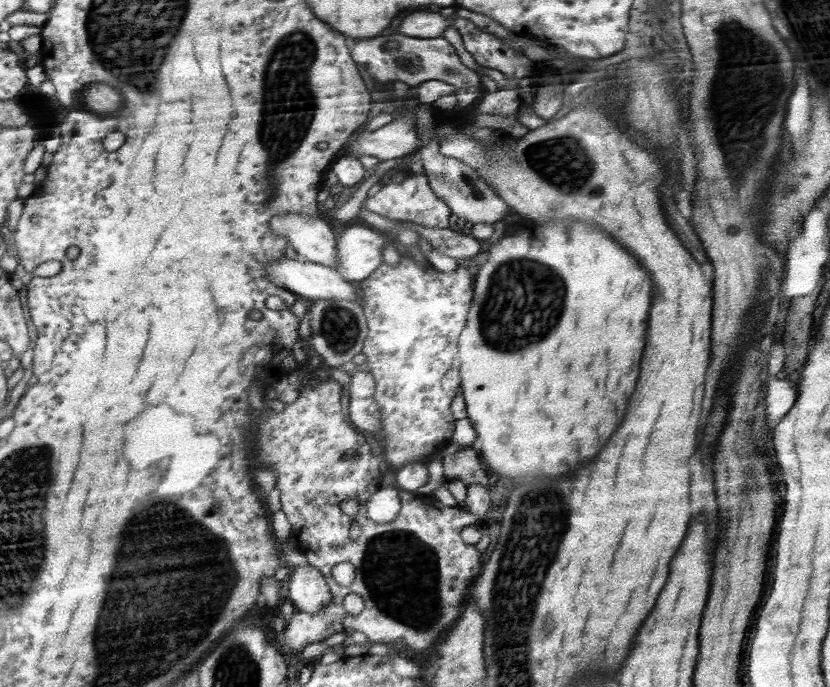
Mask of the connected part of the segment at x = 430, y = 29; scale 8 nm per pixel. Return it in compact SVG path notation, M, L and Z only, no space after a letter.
M429 10L412 12L402 18L400 32L414 38L438 38L442 37L448 28L448 22L449 19L444 18L440 13Z

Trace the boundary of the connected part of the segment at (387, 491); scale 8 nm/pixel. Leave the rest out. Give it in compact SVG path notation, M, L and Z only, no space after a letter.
M392 486L382 487L366 502L368 519L375 523L389 523L396 519L401 510L399 491Z

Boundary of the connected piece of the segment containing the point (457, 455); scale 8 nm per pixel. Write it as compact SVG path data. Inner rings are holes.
M472 446L460 449L451 455L446 455L441 459L444 467L445 479L449 482L452 479L458 479L467 486L470 484L480 484L488 490L486 482L486 472L483 468L484 462L480 452Z

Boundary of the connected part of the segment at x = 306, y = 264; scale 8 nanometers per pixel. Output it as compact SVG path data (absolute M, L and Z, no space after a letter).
M282 257L278 261L268 263L268 267L266 267L266 278L277 288L282 288L284 291L307 299L338 298L358 301L360 296L356 286L346 280L346 278L342 278L333 268L317 262L306 261L302 258L294 260L288 257Z

